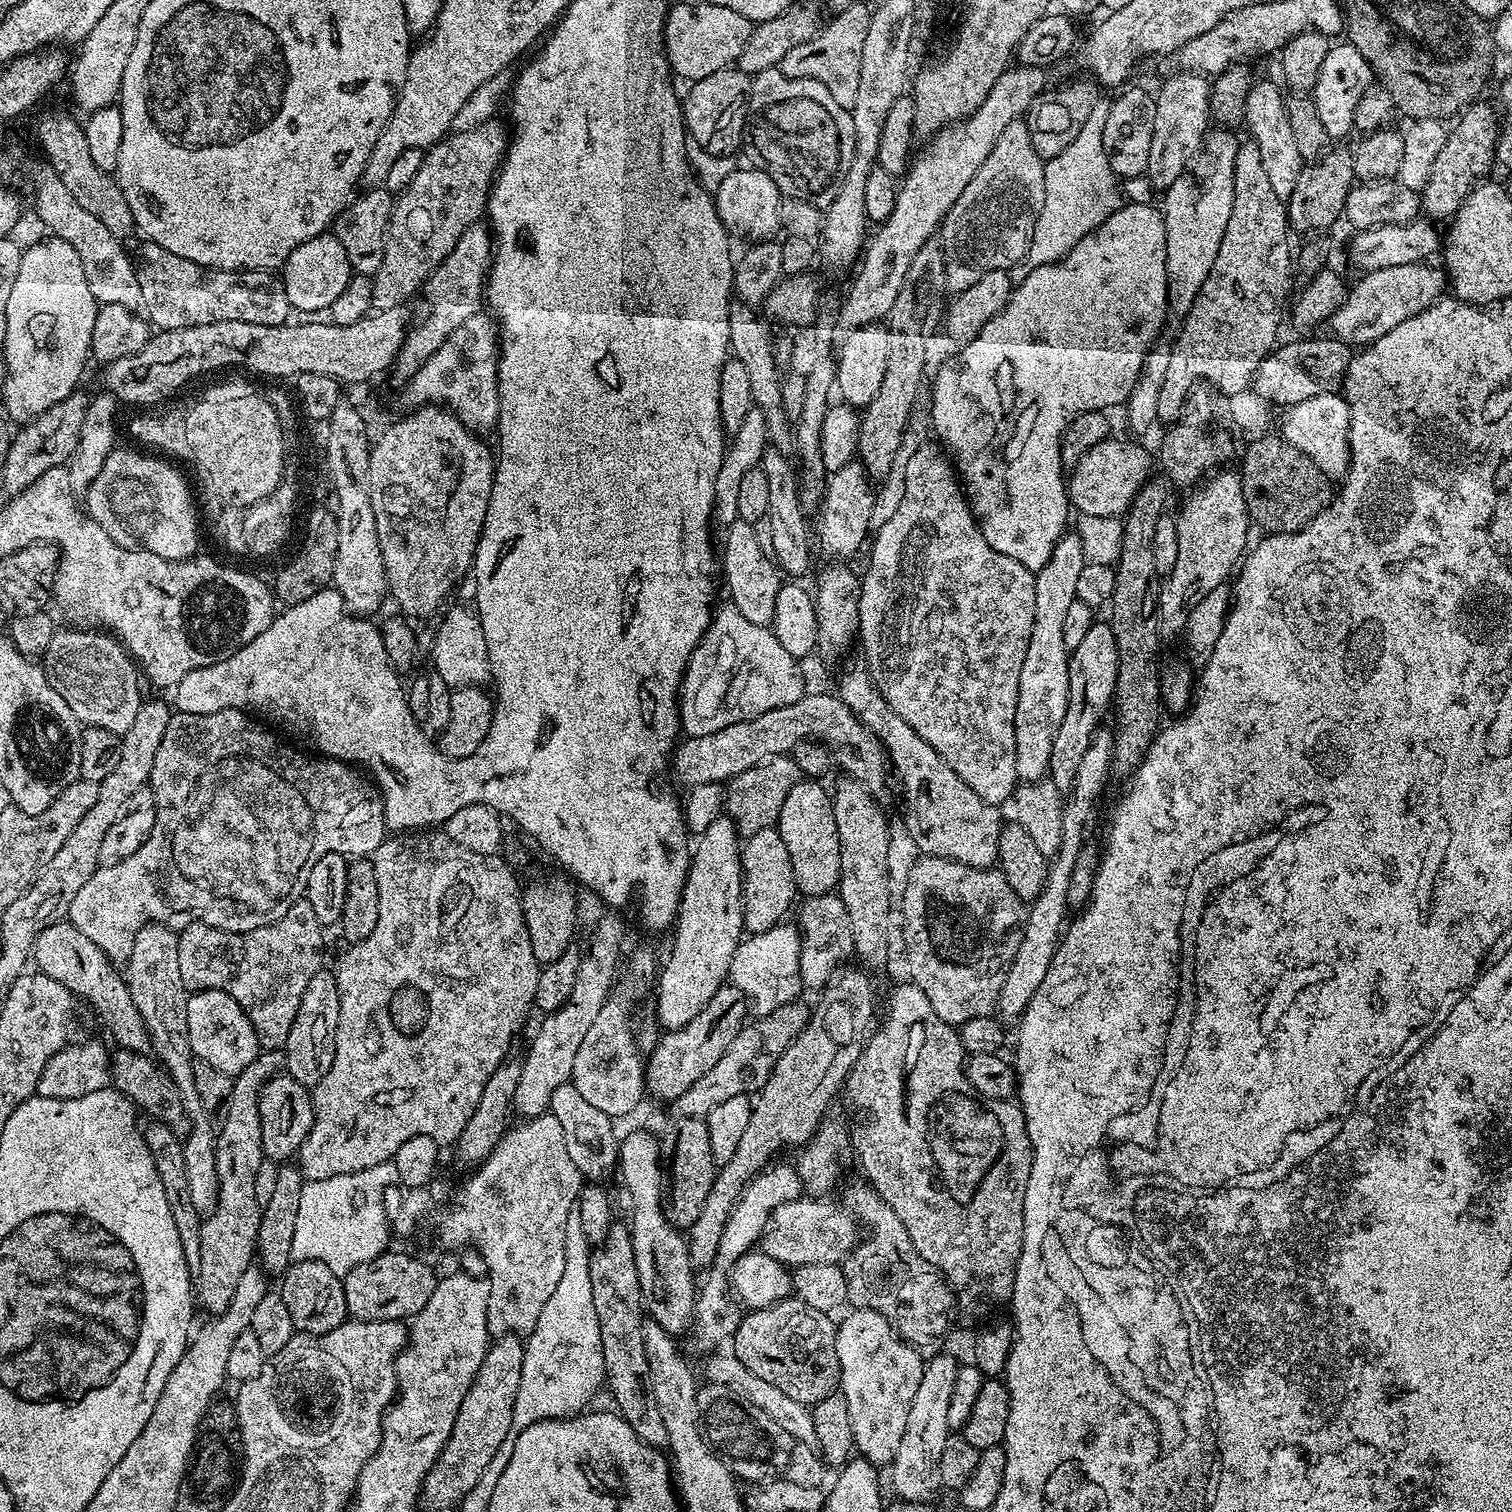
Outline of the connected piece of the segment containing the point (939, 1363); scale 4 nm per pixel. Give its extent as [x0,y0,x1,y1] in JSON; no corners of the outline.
[890,1356,961,1502]

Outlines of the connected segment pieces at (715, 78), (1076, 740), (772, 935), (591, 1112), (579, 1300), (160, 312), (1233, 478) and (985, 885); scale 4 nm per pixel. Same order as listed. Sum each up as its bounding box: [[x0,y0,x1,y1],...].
[[682,66,752,156],[1047,622,1118,794],[728,922,806,1017],[550,1084,621,1182],[513,1238,605,1434],[138,239,293,332],[1160,470,1248,633],[904,855,1028,1026]]

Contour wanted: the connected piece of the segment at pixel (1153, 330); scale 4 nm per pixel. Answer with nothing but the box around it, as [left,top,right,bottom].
[930,204,1170,574]

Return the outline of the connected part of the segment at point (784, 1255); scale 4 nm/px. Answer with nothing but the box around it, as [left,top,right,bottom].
[762,1198,858,1266]

